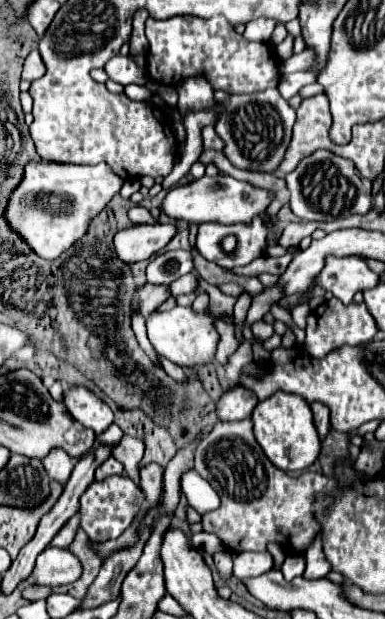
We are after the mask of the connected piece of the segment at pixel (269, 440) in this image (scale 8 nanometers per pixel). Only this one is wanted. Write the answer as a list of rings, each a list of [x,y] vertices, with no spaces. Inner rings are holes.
[[[278,391],[272,397],[260,401],[252,413],[254,437],[266,457],[282,471],[302,471],[310,467],[320,453],[320,439],[314,431],[310,405],[296,393]]]

